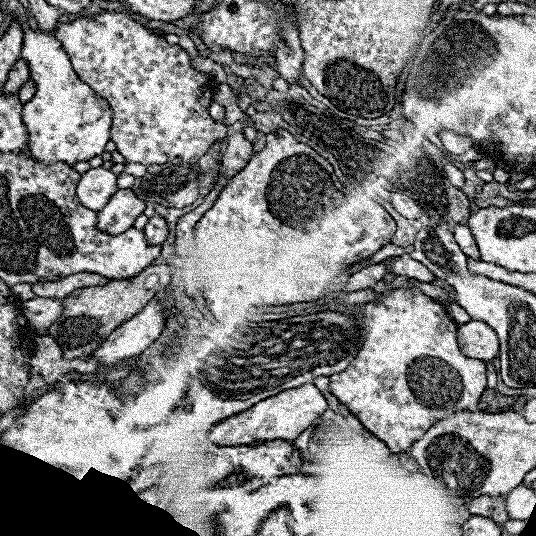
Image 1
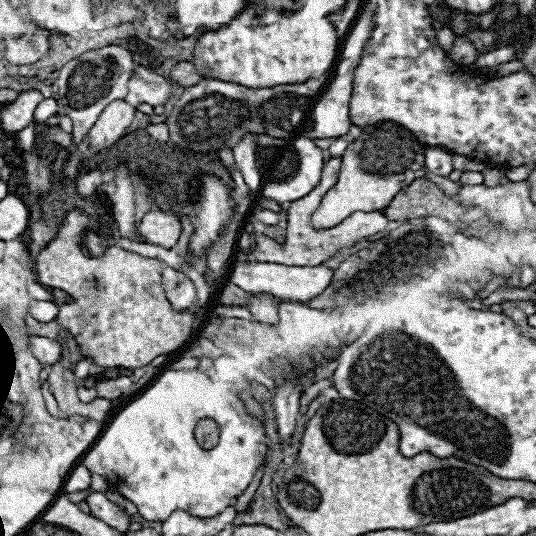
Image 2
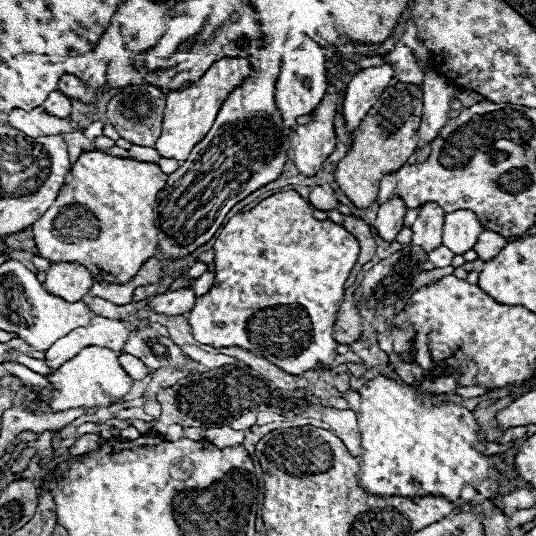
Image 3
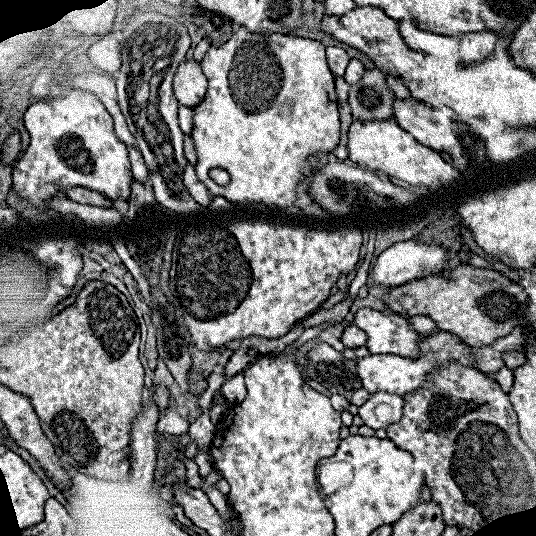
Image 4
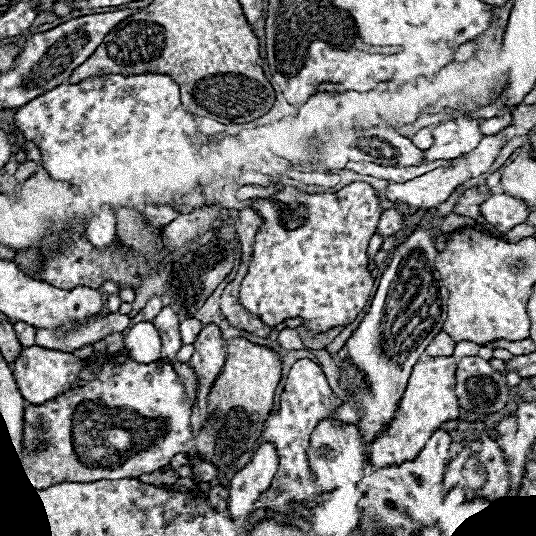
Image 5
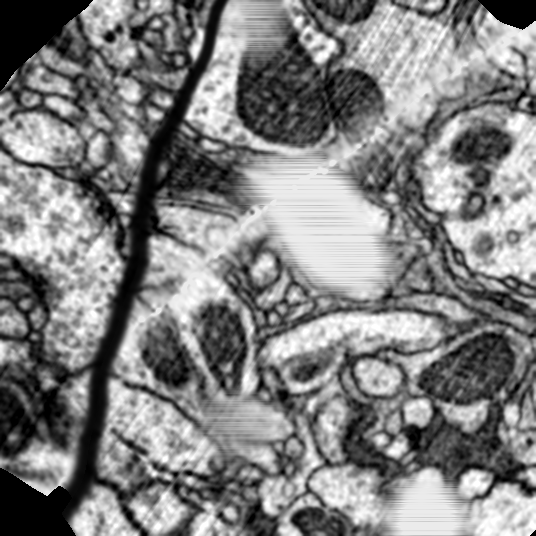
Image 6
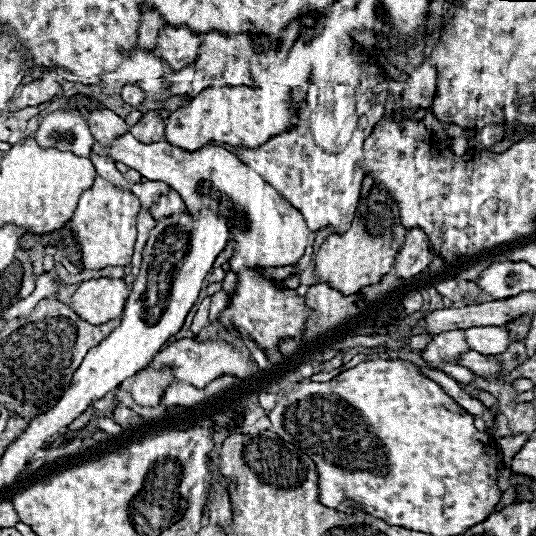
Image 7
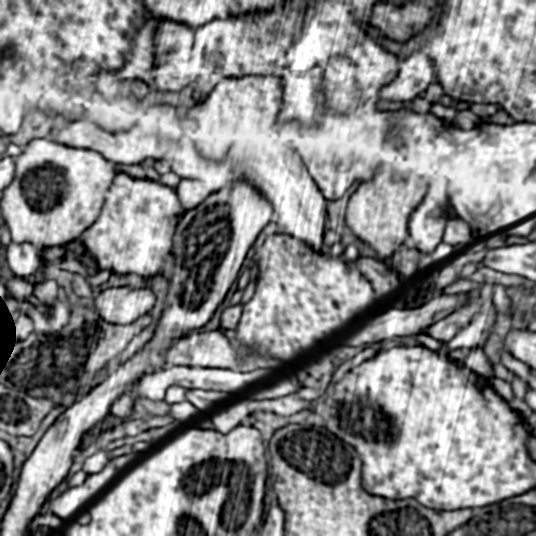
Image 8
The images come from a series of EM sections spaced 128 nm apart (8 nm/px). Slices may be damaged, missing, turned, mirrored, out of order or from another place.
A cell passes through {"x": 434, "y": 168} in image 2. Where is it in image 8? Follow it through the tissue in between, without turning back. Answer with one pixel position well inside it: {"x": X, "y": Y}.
{"x": 428, "y": 224}

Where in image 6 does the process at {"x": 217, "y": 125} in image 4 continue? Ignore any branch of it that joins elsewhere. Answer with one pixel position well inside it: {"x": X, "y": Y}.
{"x": 333, "y": 420}

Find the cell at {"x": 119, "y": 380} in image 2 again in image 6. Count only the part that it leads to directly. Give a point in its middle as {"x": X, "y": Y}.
{"x": 494, "y": 286}

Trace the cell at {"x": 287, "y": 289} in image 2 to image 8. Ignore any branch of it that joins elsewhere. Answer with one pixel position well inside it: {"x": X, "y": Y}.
{"x": 199, "y": 349}

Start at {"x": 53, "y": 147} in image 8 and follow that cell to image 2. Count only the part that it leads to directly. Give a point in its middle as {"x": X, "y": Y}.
{"x": 118, "y": 118}

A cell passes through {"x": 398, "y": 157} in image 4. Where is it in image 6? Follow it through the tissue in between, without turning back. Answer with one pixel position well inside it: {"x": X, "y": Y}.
{"x": 167, "y": 435}

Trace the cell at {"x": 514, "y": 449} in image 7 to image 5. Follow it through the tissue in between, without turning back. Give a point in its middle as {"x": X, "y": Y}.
{"x": 27, "y": 167}

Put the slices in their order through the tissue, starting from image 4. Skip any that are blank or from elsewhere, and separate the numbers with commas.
4, 1, 3, 5, 8, 7, 6, 2

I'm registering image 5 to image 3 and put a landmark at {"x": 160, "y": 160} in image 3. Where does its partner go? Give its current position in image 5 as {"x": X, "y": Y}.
{"x": 449, "y": 348}

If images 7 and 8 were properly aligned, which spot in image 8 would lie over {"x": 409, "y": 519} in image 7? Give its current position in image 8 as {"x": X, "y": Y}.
{"x": 454, "y": 503}

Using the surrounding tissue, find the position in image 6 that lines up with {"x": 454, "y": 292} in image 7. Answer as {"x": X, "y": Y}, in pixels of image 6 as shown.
{"x": 135, "y": 147}

